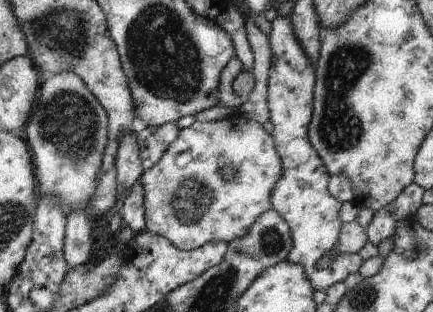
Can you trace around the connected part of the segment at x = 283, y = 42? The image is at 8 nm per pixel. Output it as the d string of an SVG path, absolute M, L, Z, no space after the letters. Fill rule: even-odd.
M277 16L277 17L276 17L276 18L275 18L275 19L274 19L274 21L273 21L273 22L271 22L271 23L272 23L272 32L271 32L271 34L270 34L270 35L269 35L269 41L270 41L270 46L271 46L271 51L272 51L272 58L271 58L271 63L270 63L270 70L269 70L269 77L268 77L268 94L267 94L267 95L268 95L268 98L267 98L267 99L268 99L268 108L269 108L269 113L270 113L270 116L269 116L269 117L270 117L270 121L271 121L271 122L272 122L272 124L273 124L273 125L274 125L274 131L273 131L273 133L272 133L272 138L273 138L273 139L274 139L274 142L275 142L275 147L276 147L276 150L277 150L277 153L278 153L278 154L279 154L279 155L280 155L280 160L281 160L281 163L282 163L282 168L283 168L283 169L282 169L282 176L281 176L281 177L280 177L280 178L279 178L279 179L278 179L278 182L277 182L277 183L276 183L276 186L275 186L275 187L274 187L274 188L273 188L273 191L272 191L272 194L271 194L271 203L272 203L272 209L274 209L274 210L276 210L276 212L279 212L279 213L280 213L280 216L282 216L282 218L283 218L283 219L284 219L284 220L285 220L285 221L286 221L286 222L287 222L287 223L288 223L288 226L289 226L289 227L290 227L290 230L291 230L291 235L292 235L292 240L293 240L293 245L292 245L292 250L290 250L290 252L289 252L289 253L288 253L288 256L287 256L287 261L288 261L288 262L291 262L291 263L294 263L294 264L297 264L297 265L300 265L300 266L303 266L303 269L304 269L304 270L305 270L305 275L306 275L306 278L307 278L307 279L308 279L308 280L309 280L309 281L310 281L310 282L311 282L311 285L312 285L312 286L313 286L313 288L316 288L316 289L319 289L319 290L326 290L326 289L328 289L328 288L329 288L329 286L332 286L332 285L333 285L333 284L336 284L336 283L339 283L339 282L340 282L340 281L344 281L344 280L346 280L346 278L348 278L348 276L350 276L350 274L352 274L352 273L354 273L354 272L358 272L358 271L360 271L360 270L361 270L361 269L362 269L362 263L363 263L363 262L364 262L364 260L363 260L363 259L362 259L362 257L360 257L360 255L359 255L359 254L358 254L358 253L352 253L352 254L350 254L350 253L344 253L344 254L342 254L342 253L336 253L336 254L335 254L335 248L336 248L336 245L337 245L337 242L338 242L338 241L339 241L339 234L340 234L340 231L341 231L341 224L342 224L342 223L343 223L343 222L342 222L342 221L341 221L341 220L340 220L340 217L339 217L339 210L340 210L340 209L341 209L341 204L342 204L342 203L341 203L341 202L338 202L338 199L337 199L337 198L334 198L334 197L333 197L333 196L332 196L332 195L331 195L331 194L330 194L330 191L329 191L329 190L328 190L328 183L329 183L329 180L330 180L330 179L331 179L331 176L330 176L330 175L329 175L329 174L328 174L328 171L327 171L327 170L326 170L326 167L325 167L325 166L324 166L324 163L323 163L323 162L322 162L322 159L321 159L321 158L320 158L320 157L319 157L319 156L318 156L318 153L317 153L317 152L316 152L316 151L315 151L315 150L314 150L314 147L313 147L313 146L312 146L312 145L311 145L311 144L310 144L310 141L309 141L309 130L308 130L308 125L309 125L309 124L310 124L310 121L311 121L311 116L312 116L312 113L313 113L313 88L314 88L314 85L315 85L315 80L316 80L316 77L315 77L315 68L314 68L314 67L312 67L312 66L311 66L311 60L310 60L310 59L309 59L309 58L308 58L308 57L307 57L307 56L306 56L306 55L305 55L305 52L304 52L304 50L303 50L303 48L302 48L302 47L301 47L301 44L300 44L300 42L299 42L299 40L298 40L298 39L297 39L297 38L296 38L296 35L295 35L295 34L294 34L294 31L293 31L293 28L292 28L292 25L291 25L291 20L290 20L290 19L289 19L289 16L288 16L288 17L282 17L282 16ZM334 254L335 254L335 255L334 255ZM328 255L334 255L334 256L333 256L333 259L332 259L332 260L331 260L331 262L330 262L330 265L328 265L328 266L326 266L326 267L324 267L324 268L322 268L322 267L318 267L318 263L319 263L319 262L320 262L320 261L321 261L321 260L322 260L322 259L323 259L323 258L324 258L324 257L325 257L325 256L328 256Z

